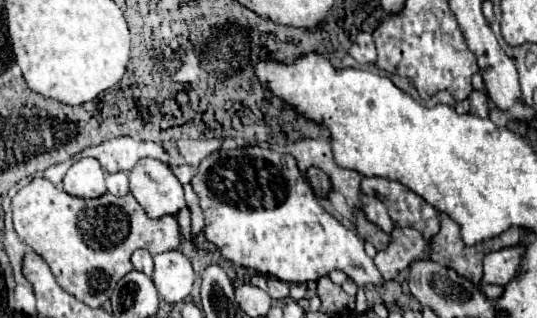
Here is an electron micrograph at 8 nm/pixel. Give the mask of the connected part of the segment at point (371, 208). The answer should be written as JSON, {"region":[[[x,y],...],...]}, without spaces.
{"region":[[[362,193],[362,211],[366,213],[368,221],[374,221],[374,225],[384,229],[386,233],[390,233],[394,229],[390,217],[388,217],[388,209],[386,209],[386,205],[378,197]]]}

